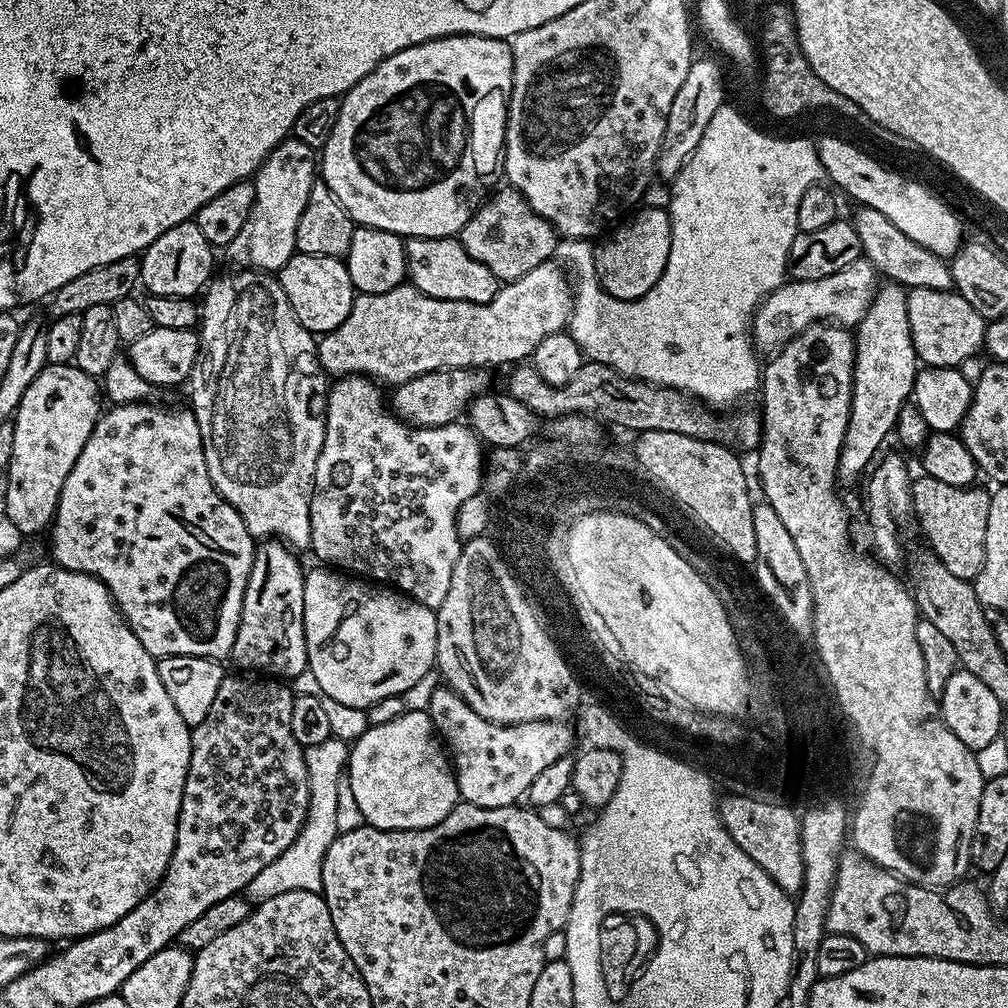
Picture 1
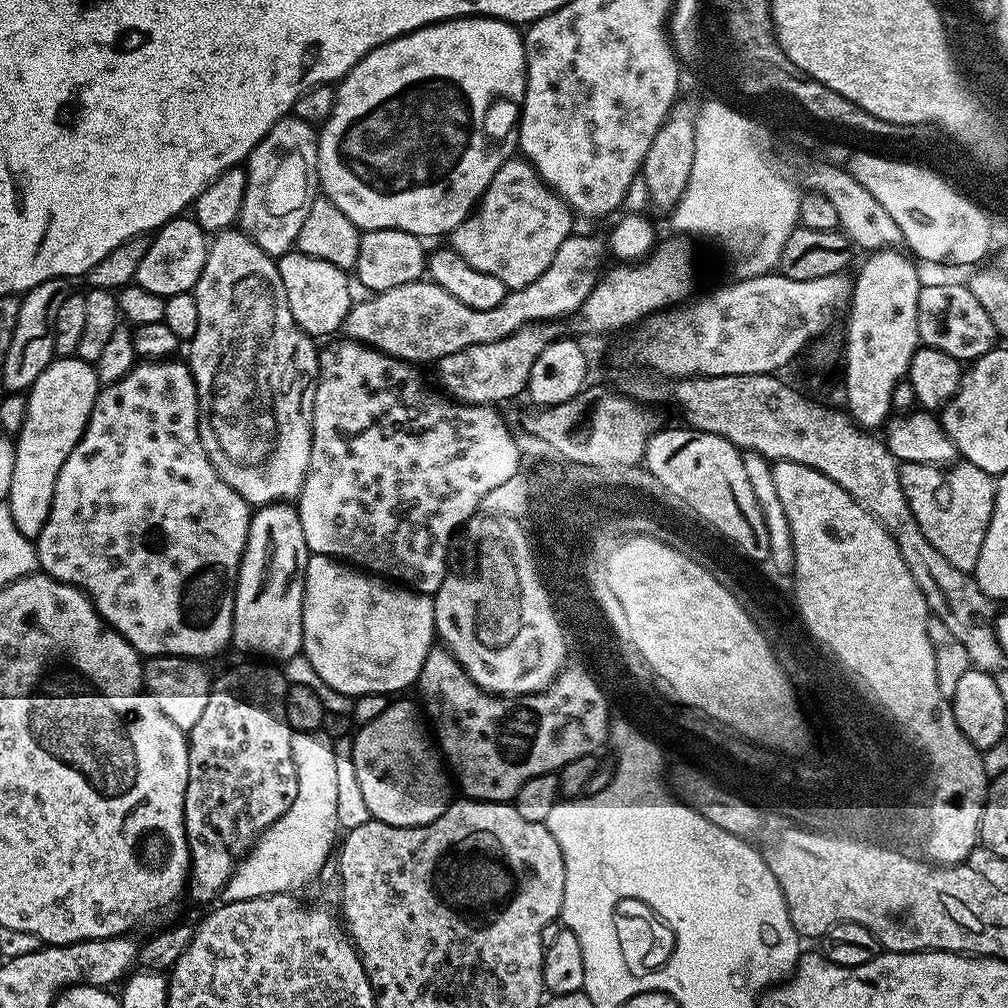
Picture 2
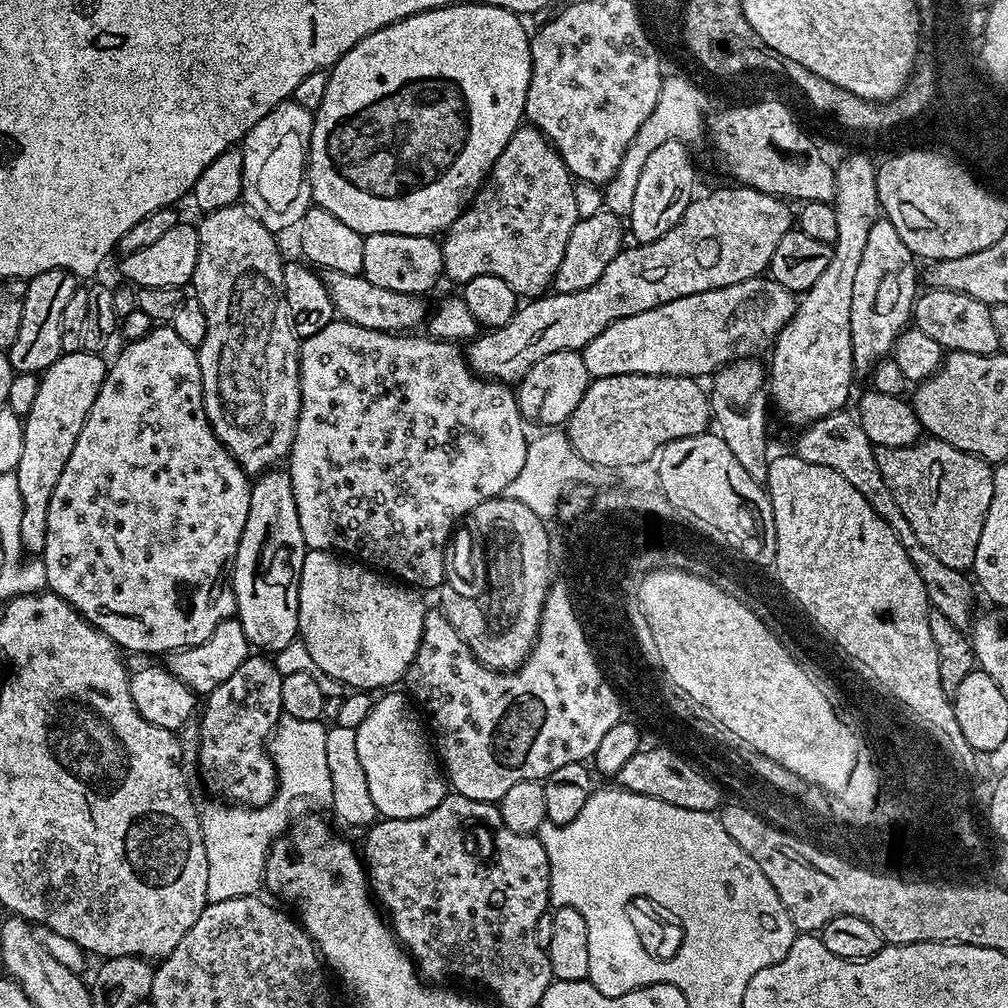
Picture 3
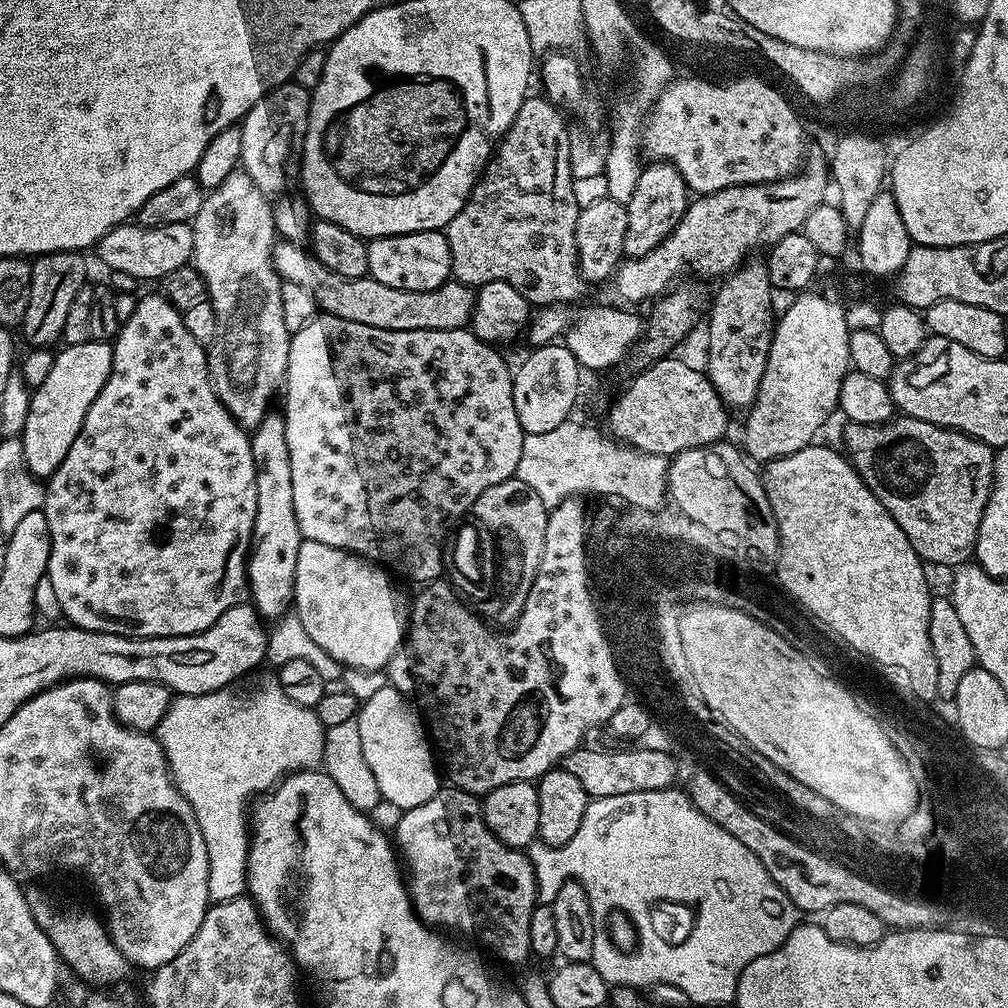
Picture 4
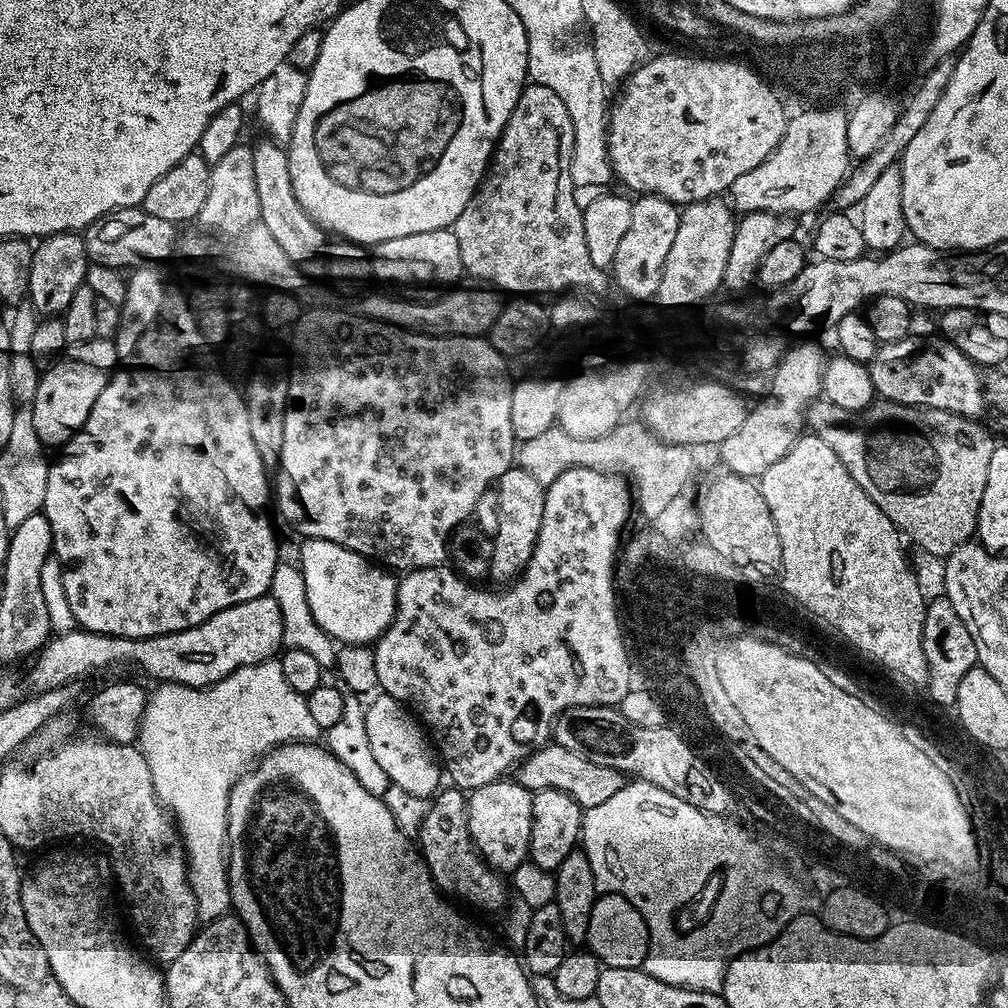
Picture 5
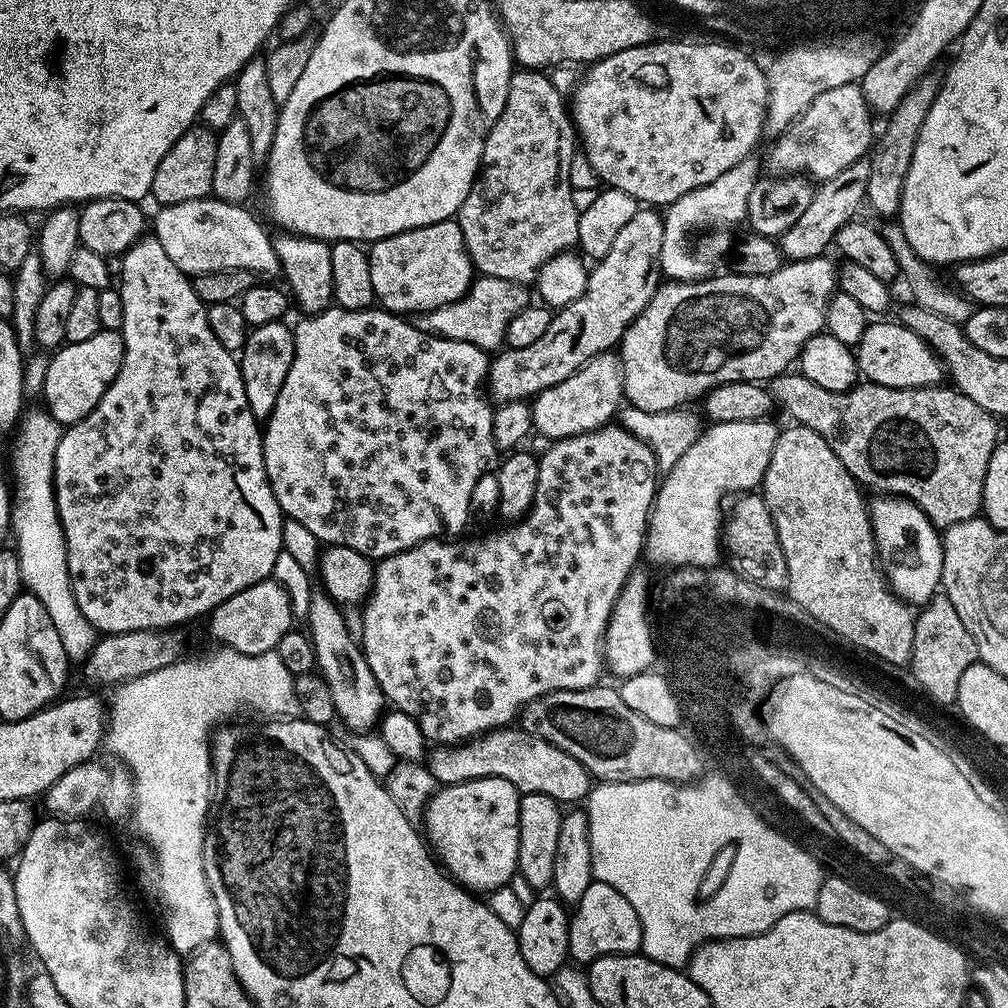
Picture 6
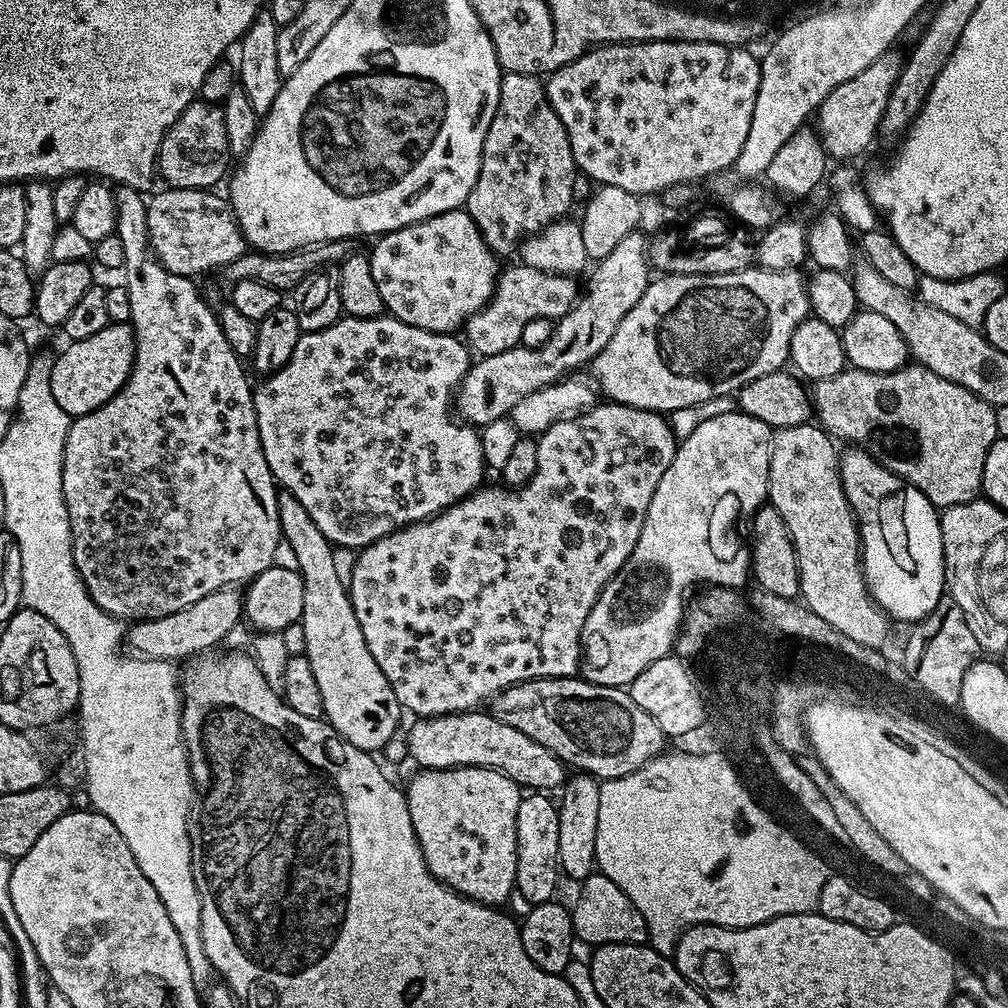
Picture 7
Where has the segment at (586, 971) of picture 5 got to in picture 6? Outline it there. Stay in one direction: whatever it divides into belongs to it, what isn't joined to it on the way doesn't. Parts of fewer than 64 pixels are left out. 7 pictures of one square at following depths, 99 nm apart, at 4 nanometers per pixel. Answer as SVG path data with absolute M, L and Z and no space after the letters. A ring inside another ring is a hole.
M593 880L586 894L574 905L568 921L568 955L577 965L587 966L600 956L636 954L641 951L642 930L634 906L614 886Z

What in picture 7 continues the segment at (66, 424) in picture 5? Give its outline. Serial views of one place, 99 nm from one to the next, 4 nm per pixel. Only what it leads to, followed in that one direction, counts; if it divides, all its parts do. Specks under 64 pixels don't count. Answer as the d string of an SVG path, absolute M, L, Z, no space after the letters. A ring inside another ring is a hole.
M109 323L98 334L90 338L71 341L69 348L52 362L52 373L50 374L50 390L54 390L54 399L58 406L66 410L70 418L85 416L98 406L102 406L128 380L132 372L132 363L136 357L136 339L132 333L131 323L114 324Z

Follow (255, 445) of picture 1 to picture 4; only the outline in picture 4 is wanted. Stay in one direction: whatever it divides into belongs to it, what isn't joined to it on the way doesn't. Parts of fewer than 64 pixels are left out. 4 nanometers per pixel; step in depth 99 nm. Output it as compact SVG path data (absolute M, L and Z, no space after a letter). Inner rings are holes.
M242 170L232 172L222 186L211 189L202 202L202 210L191 222L194 234L191 263L202 274L208 291L208 299L214 306L214 318L218 318L218 334L214 342L207 345L208 373L214 390L226 406L226 410L240 423L241 428L257 428L262 418L273 407L272 399L277 399L288 375L288 355L291 335L282 322L282 281L274 270L272 247L278 233L272 217L273 201L264 195L258 186Z

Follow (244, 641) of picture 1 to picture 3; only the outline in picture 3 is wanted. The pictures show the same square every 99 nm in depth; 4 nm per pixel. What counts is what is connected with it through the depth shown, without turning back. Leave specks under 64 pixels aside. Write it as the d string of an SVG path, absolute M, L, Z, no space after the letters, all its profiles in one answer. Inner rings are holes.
M283 467L269 468L251 481L250 510L246 514L246 526L238 542L238 554L234 558L232 579L236 590L236 614L249 645L264 654L275 654L297 639L298 594L300 575L306 545L302 538L302 522L298 522L298 506L294 502L294 490L290 474Z

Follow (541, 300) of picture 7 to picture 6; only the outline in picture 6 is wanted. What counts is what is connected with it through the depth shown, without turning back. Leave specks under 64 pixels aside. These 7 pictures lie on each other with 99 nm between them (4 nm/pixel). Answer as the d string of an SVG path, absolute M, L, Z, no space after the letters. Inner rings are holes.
M477 275L465 296L446 306L438 306L429 312L419 313L414 323L419 332L429 332L431 336L441 336L447 340L470 342L484 352L492 354L505 343L506 330L510 322L514 322L514 314L528 307L530 303L528 290L525 285L506 278Z

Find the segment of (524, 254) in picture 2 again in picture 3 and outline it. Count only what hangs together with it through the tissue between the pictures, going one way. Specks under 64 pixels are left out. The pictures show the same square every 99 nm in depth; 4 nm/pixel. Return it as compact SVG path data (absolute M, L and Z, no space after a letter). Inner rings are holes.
M521 126L506 142L502 154L489 170L471 204L443 233L440 249L444 263L443 275L457 286L469 284L482 274L502 278L506 286L515 290L517 297L535 298L545 295L553 287L558 266L562 266L562 254L566 254L566 242L570 242L570 230L580 219L575 206L574 177L558 150L544 135L531 126Z

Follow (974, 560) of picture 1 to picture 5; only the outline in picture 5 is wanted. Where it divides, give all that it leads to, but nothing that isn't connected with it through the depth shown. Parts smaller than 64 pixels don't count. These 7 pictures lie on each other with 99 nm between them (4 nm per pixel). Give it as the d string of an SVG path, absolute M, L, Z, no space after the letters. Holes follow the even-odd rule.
M823 398L813 400L806 413L811 435L822 438L822 442L842 458L842 466L850 470L850 478L854 478L854 482L874 498L886 518L890 518L890 522L894 522L909 541L912 539L922 551L932 556L947 558L955 548L969 543L976 536L978 506L982 506L982 490L986 490L990 454L994 454L998 443L997 437L992 437L980 425L979 419L937 408L917 408L915 404L896 404L886 399L863 409L855 417L856 424L849 428L840 424L844 419L844 408Z

